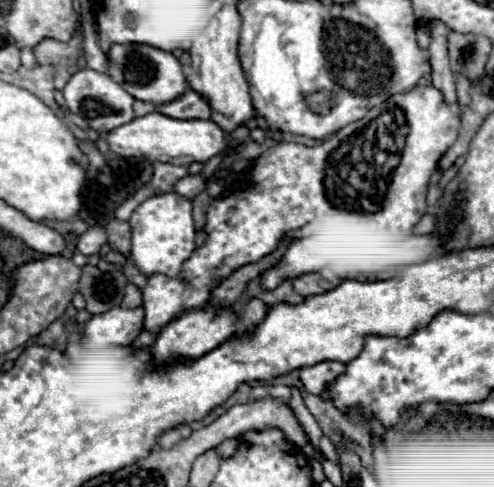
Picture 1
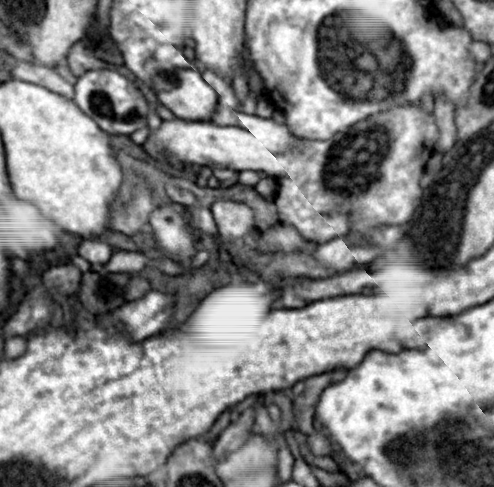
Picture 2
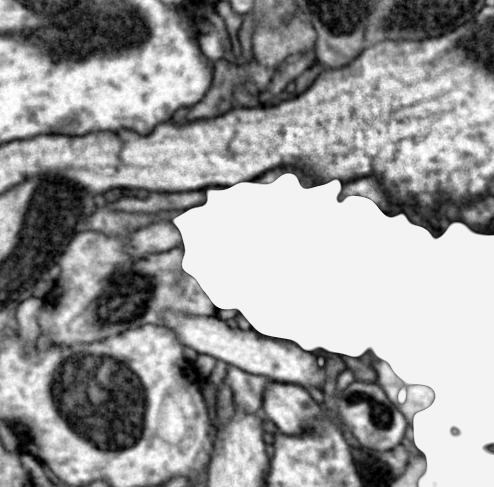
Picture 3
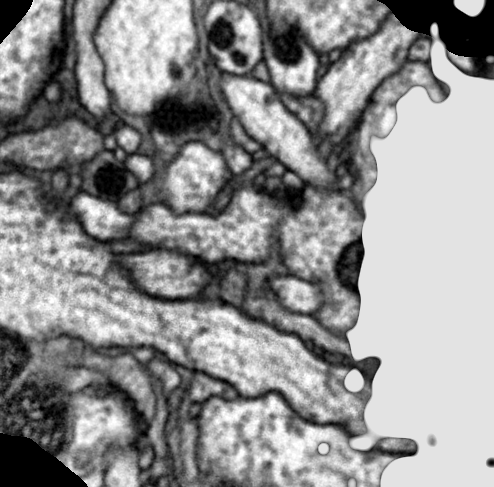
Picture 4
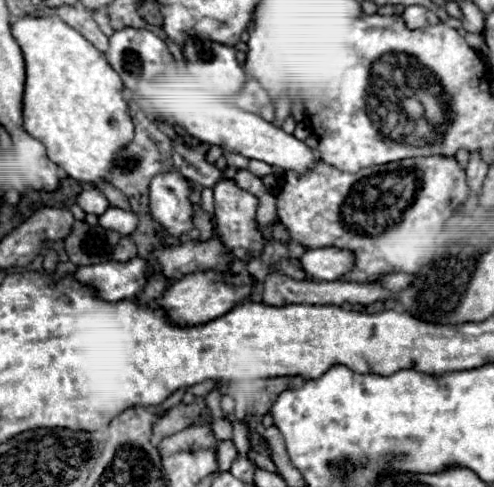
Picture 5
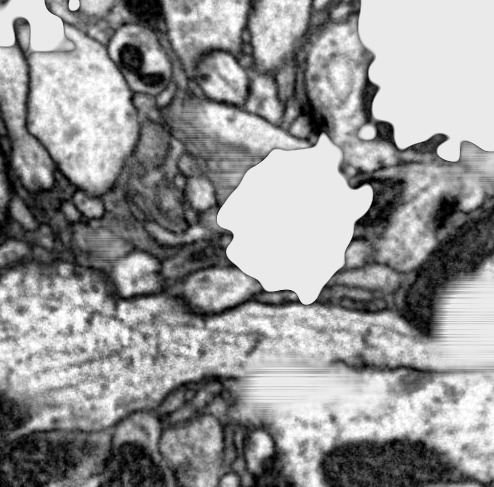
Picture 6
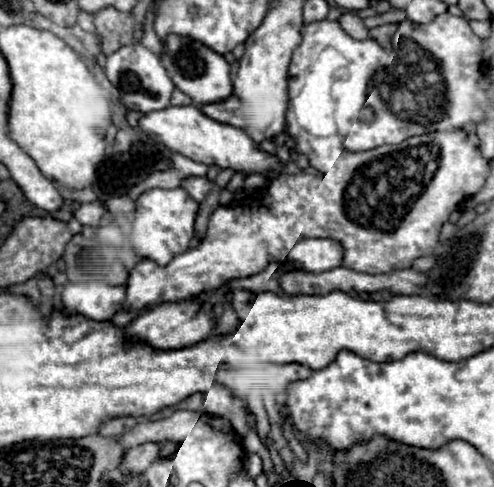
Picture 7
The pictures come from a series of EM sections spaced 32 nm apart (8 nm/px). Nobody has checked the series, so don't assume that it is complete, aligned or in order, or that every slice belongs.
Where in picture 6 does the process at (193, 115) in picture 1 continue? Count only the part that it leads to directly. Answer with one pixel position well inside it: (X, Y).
(265, 102)

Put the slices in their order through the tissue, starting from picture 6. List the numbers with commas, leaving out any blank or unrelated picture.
6, 3, 2, 5, 4, 7, 1

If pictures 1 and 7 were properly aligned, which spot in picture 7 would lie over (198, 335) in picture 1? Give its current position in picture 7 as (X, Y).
(167, 332)

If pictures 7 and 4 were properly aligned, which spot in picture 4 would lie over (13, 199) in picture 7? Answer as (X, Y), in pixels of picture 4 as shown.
(68, 92)

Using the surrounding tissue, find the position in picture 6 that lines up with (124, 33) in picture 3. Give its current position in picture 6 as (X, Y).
(349, 465)

